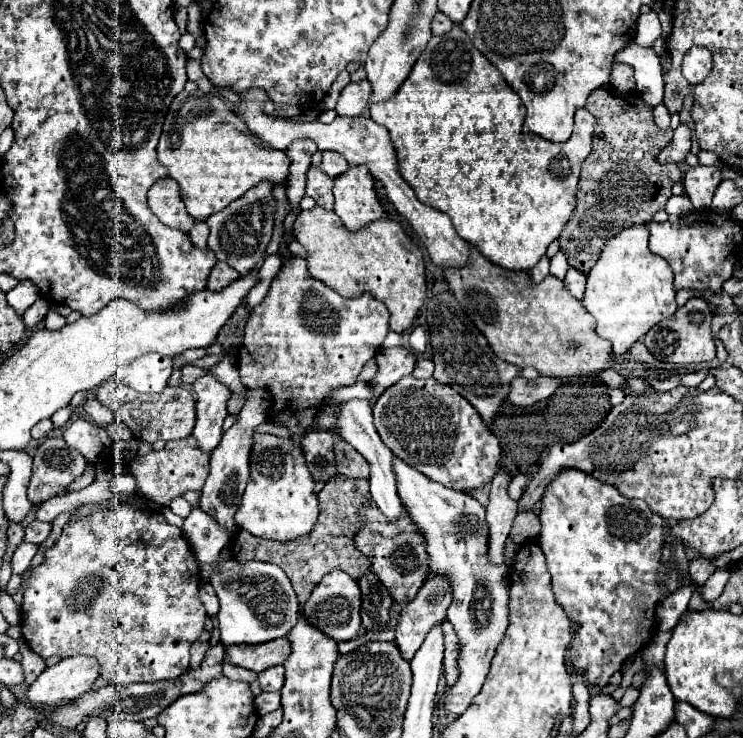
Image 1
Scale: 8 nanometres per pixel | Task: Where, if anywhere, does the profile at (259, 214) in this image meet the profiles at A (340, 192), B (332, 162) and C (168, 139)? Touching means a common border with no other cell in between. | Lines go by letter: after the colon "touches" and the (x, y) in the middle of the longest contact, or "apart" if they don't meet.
A: apart
B: apart
C: touches (241, 196)

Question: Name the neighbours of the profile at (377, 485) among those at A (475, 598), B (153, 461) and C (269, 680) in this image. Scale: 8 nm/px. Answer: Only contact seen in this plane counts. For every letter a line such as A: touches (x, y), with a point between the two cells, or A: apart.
A: touches (396, 485)
B: apart
C: apart

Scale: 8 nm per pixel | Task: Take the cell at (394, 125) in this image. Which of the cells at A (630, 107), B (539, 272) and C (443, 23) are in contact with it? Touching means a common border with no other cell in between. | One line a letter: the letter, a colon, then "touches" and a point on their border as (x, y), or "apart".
A: touches (581, 170)
B: touches (537, 262)
C: touches (445, 32)

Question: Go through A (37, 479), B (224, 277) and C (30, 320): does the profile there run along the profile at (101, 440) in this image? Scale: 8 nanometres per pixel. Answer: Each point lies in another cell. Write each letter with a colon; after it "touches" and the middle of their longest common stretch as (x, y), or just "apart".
A: touches (73, 448)
B: apart
C: apart

